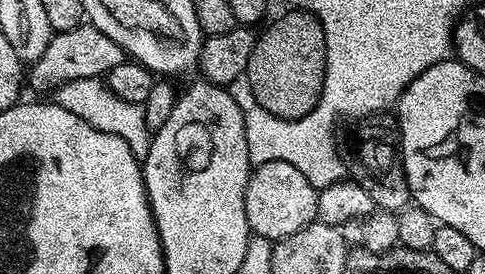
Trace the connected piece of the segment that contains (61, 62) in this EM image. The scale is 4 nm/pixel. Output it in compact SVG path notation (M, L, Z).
M80 24L52 33L49 40L49 48L45 48L43 55L30 63L29 66L29 86L35 90L54 91L55 87L62 86L65 82L72 82L81 78L103 78L117 64L125 60L125 55L120 46L105 32L101 32L90 24Z

